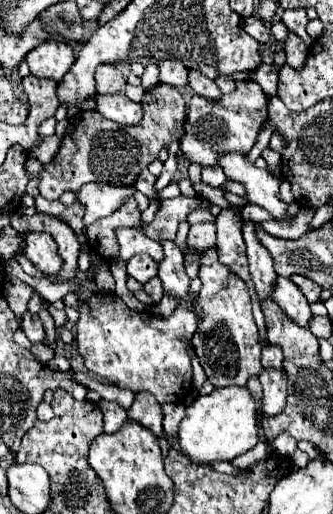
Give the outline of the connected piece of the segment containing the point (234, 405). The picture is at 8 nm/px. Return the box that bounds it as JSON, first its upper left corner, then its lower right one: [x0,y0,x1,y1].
[178,386,258,464]

